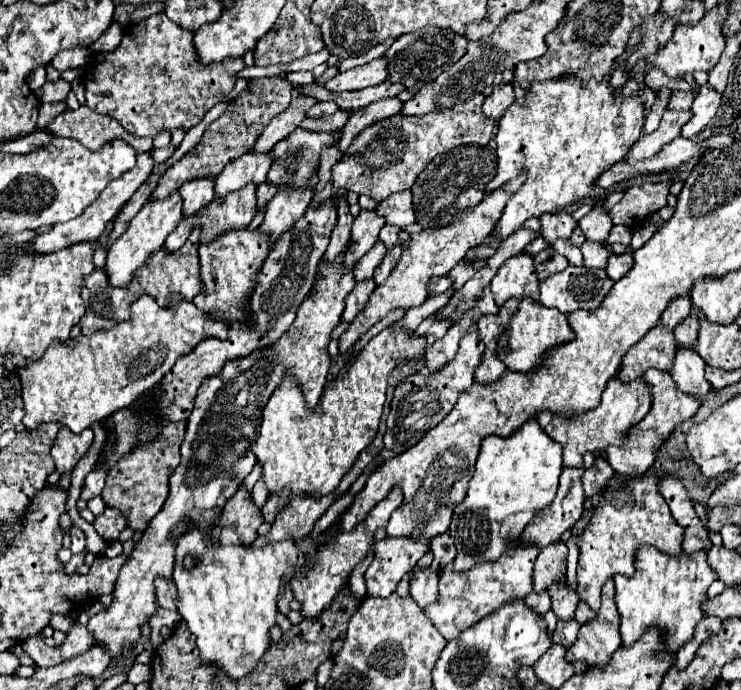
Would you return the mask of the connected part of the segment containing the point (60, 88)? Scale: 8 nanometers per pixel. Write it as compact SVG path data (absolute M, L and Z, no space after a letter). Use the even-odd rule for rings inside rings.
M58 79L56 83L46 81L46 83L36 91L36 95L38 95L38 99L40 99L42 103L62 103L62 101L66 101L68 91L70 91L70 83L66 83L64 79Z

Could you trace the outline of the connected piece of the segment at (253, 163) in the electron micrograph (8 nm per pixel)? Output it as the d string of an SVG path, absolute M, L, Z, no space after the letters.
M246 153L226 165L226 169L216 179L216 199L224 199L228 193L234 193L248 183L260 185L266 181L266 171L270 169L270 155L252 155Z

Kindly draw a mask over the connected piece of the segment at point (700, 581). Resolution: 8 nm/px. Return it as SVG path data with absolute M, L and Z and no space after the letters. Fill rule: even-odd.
M640 547L636 553L636 573L632 579L622 575L614 577L616 583L616 605L622 617L620 633L622 645L630 647L636 643L650 627L656 627L662 637L662 651L676 655L688 641L692 641L696 625L706 617L702 605L708 601L708 587L718 577L710 571L706 563L706 553L698 551L694 555L682 553L680 557L668 557L658 553L654 547Z

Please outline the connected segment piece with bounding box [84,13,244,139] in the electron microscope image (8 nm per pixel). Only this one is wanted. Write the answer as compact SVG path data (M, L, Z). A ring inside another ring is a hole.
M164 13L152 15L138 25L126 27L128 31L122 37L122 43L110 53L96 53L94 65L84 75L86 87L86 105L102 115L116 119L128 133L136 137L158 137L162 131L172 133L174 129L190 131L198 125L204 115L226 99L226 95L234 89L238 71L244 69L242 59L230 59L230 63L222 63L222 67L198 67L194 63L194 43L192 31L182 31L174 21L166 19Z

